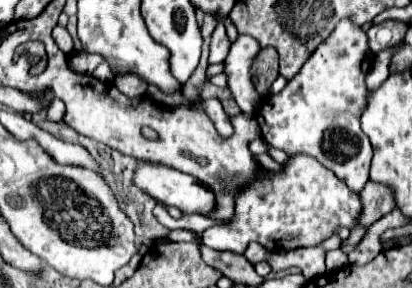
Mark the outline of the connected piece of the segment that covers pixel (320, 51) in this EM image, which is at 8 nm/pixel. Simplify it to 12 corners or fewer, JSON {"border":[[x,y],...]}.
{"border":[[342,19],[258,105],[262,139],[306,153],[352,191],[368,181],[360,129],[372,53]]}

